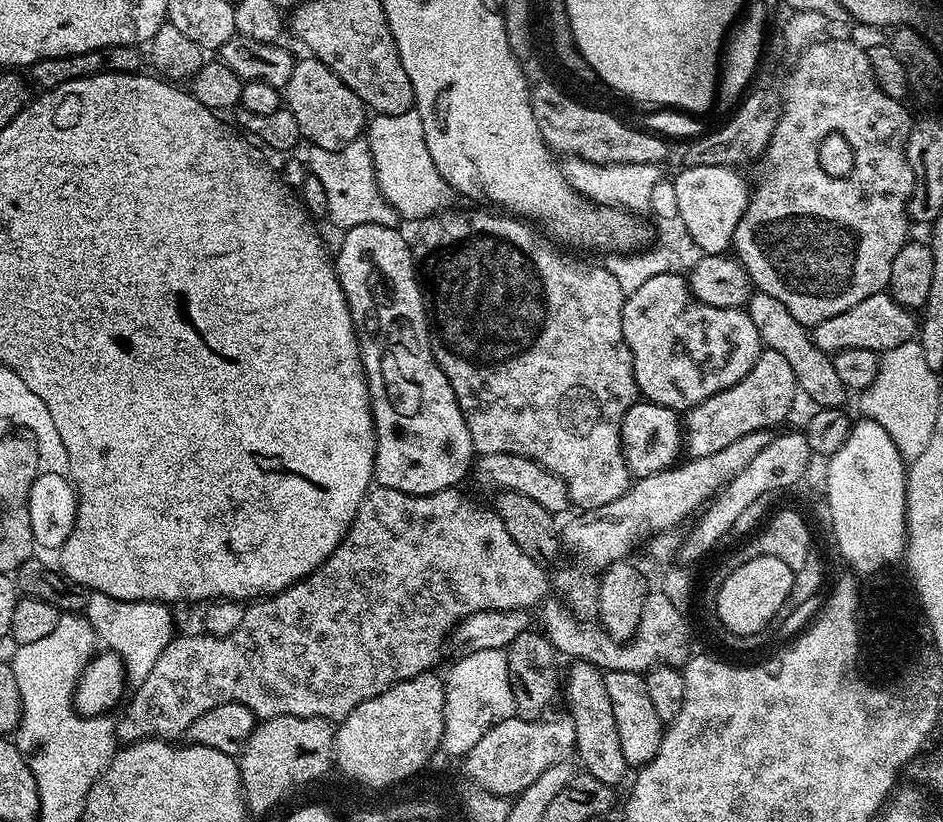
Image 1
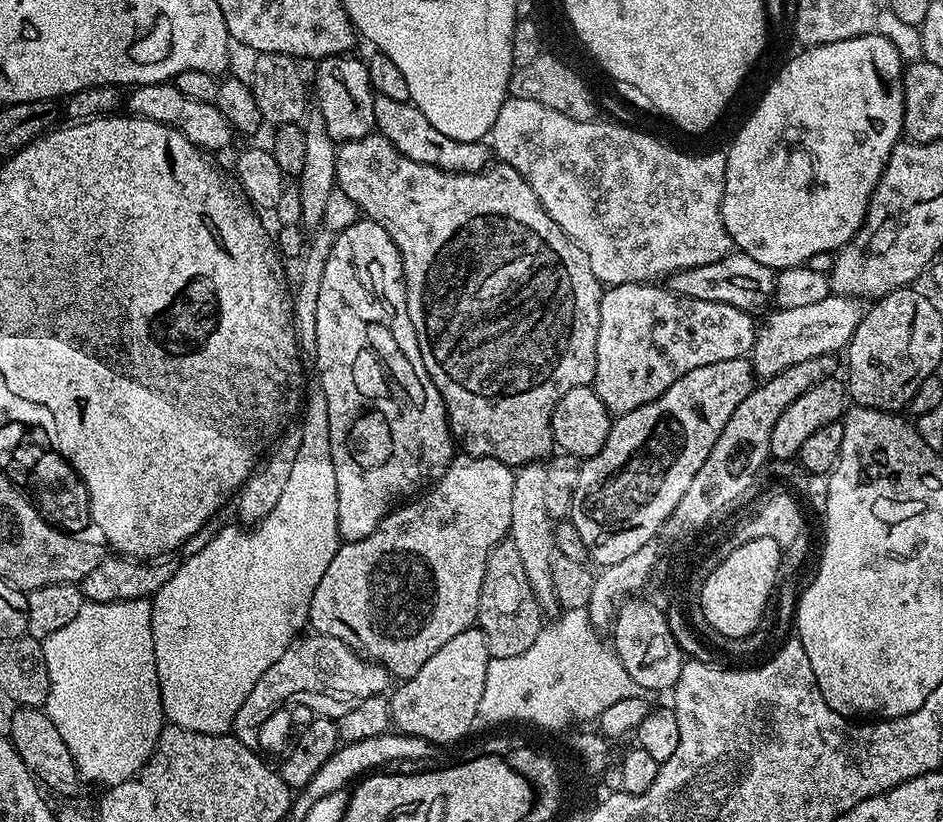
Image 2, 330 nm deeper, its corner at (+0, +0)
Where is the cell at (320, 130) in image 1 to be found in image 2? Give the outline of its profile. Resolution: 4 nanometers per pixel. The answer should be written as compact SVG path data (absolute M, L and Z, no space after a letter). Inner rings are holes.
M355 55L325 56L315 65L316 92L314 88L314 108L322 114L326 122L326 134L337 142L357 140L363 136L373 135L374 98L367 63L363 59L355 60Z

